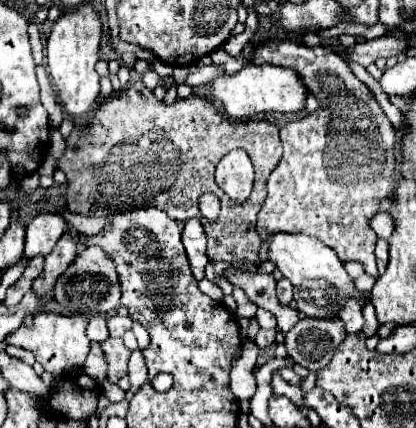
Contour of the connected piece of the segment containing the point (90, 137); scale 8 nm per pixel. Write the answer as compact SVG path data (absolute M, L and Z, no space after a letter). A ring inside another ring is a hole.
M131 84L127 90L123 90L119 96L111 96L107 102L101 104L101 108L87 120L85 128L75 128L71 136L67 138L67 148L61 158L53 158L51 152L47 152L47 160L55 162L55 168L61 168L69 180L67 188L67 208L81 216L99 216L99 214L113 214L133 208L161 208L167 212L173 220L187 220L187 218L199 218L207 232L207 256L211 260L249 260L257 264L257 212L261 208L261 200L265 198L265 184L273 168L277 166L281 158L281 140L279 140L279 128L269 122L243 122L243 120L229 120L229 116L223 116L219 110L207 106L205 100L199 102L199 96L191 94L189 98L175 98L173 104L165 104L163 100L157 100L153 90L145 84ZM233 148L243 148L253 166L255 166L255 186L245 200L245 204L233 204L225 192L219 192L217 184L213 182L215 166L217 162L231 152ZM205 192L213 192L221 200L221 214L215 222L209 222L203 218L199 210L199 196Z

